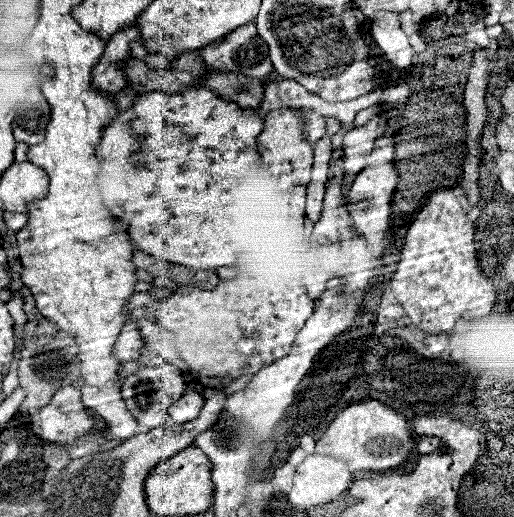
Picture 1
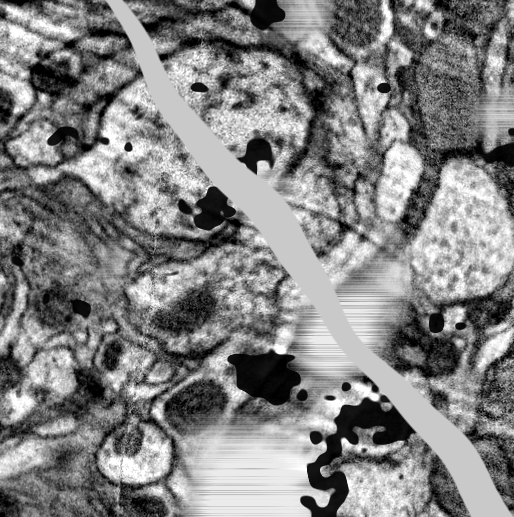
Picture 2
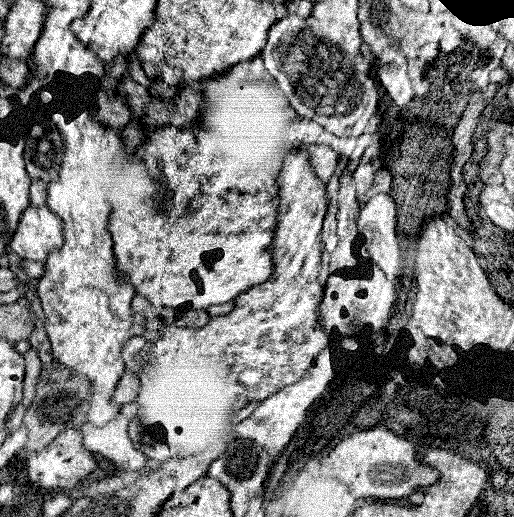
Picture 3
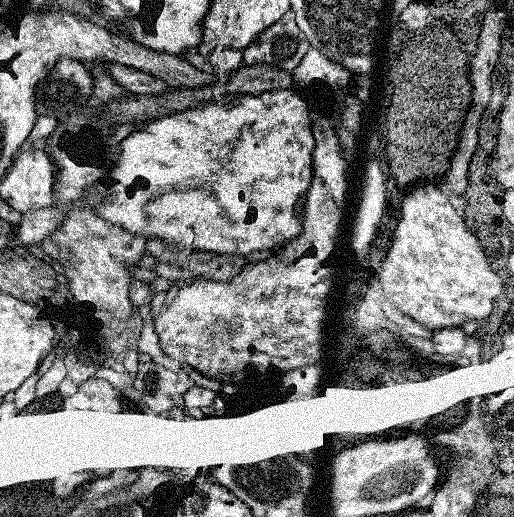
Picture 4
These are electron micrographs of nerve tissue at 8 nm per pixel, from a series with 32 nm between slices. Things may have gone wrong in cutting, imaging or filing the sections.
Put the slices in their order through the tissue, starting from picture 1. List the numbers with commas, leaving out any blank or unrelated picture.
1, 3, 4, 2

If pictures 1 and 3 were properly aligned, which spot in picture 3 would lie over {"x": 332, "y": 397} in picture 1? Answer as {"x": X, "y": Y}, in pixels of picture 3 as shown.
{"x": 341, "y": 422}

